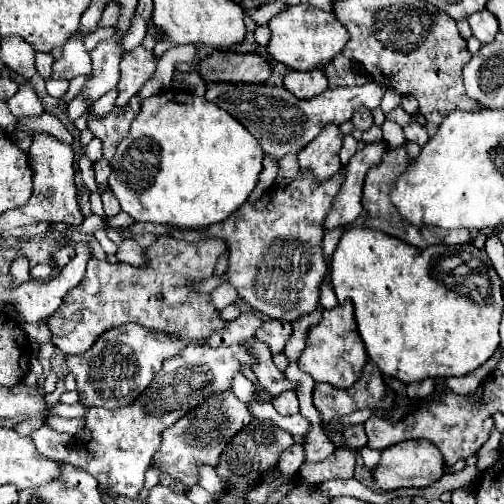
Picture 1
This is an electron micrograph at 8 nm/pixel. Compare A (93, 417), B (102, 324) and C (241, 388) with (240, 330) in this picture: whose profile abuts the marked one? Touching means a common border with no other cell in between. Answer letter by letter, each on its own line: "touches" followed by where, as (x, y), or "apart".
A: touches (222, 345)
B: touches (216, 331)
C: apart

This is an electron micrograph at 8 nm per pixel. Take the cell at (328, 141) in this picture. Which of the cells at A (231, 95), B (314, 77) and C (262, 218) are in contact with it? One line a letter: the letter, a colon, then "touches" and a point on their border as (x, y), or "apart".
A: touches (318, 135)
B: apart
C: touches (316, 179)

